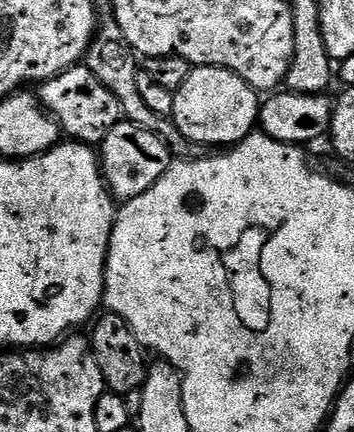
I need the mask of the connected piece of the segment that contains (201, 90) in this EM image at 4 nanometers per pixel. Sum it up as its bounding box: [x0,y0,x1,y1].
[172,66,259,148]

